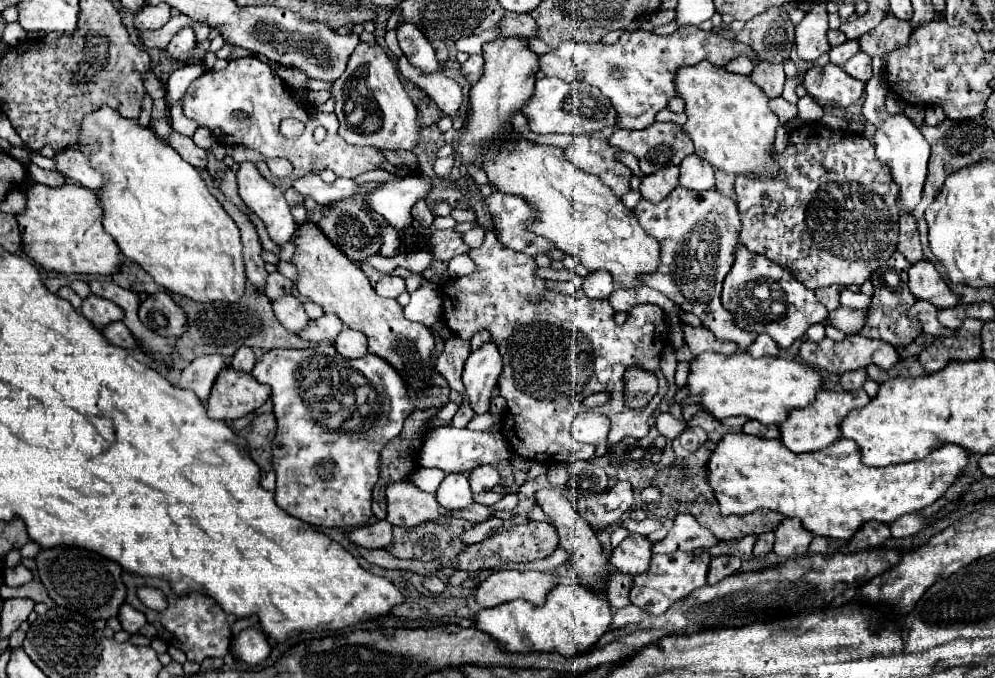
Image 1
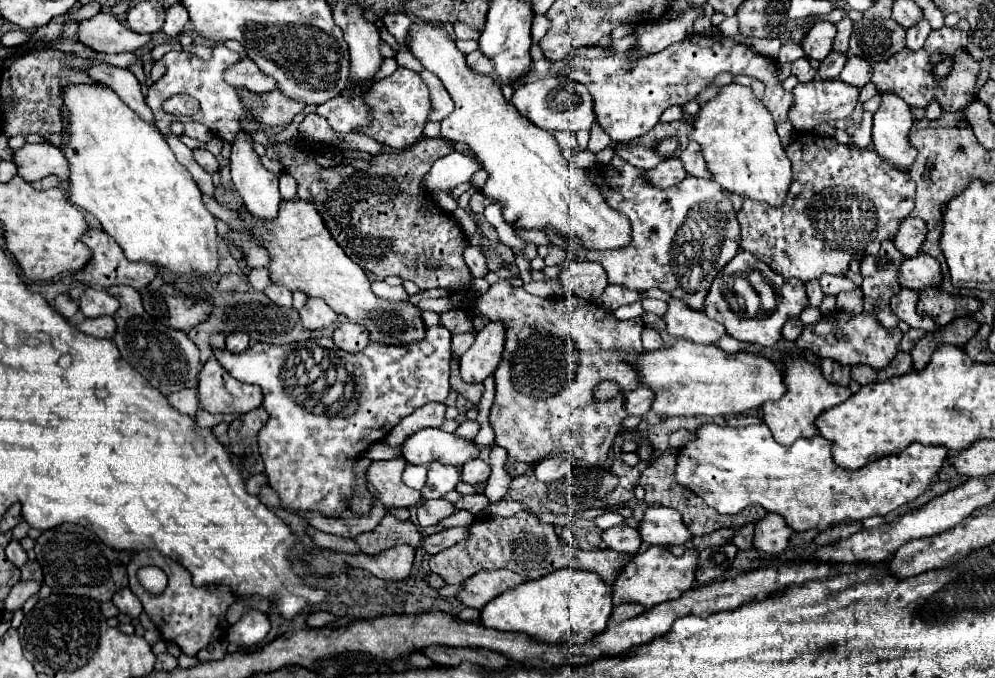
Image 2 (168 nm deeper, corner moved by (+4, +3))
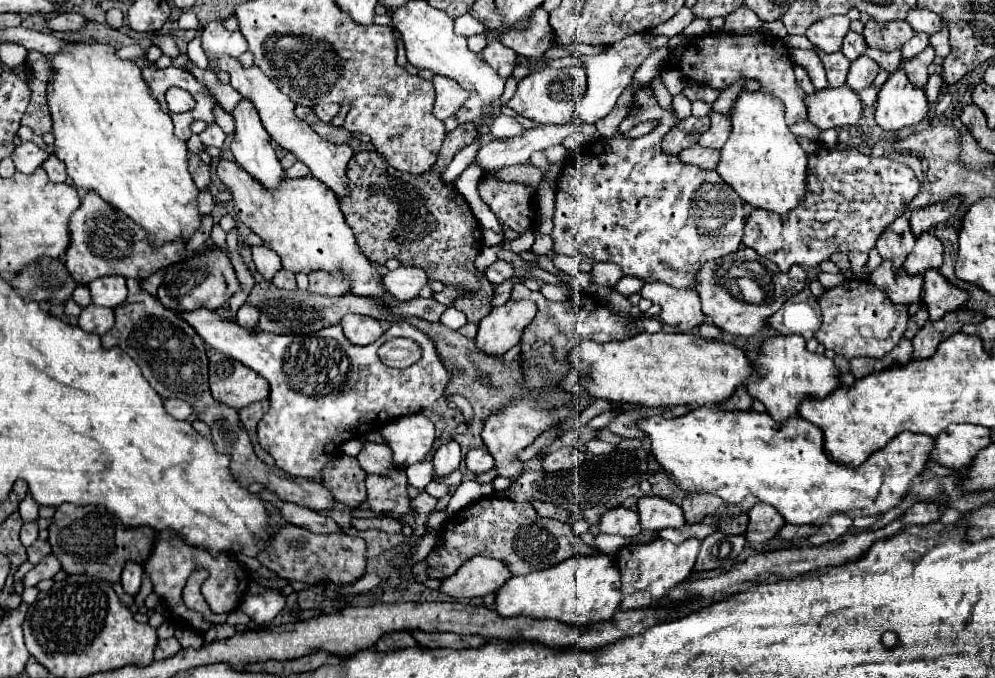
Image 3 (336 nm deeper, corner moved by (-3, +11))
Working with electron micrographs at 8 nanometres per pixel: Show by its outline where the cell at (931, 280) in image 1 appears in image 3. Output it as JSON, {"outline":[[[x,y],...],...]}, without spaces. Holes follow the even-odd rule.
{"outline":[[[922,232],[920,236],[916,236],[916,246],[908,254],[902,268],[908,274],[922,274],[930,268],[938,270],[942,264],[942,252],[942,242],[932,232]]]}

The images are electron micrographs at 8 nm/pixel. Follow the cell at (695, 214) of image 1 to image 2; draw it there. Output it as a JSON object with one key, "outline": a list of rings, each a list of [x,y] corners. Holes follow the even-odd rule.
{"outline":[[[617,156],[609,166],[595,166],[591,172],[593,180],[603,188],[607,204],[631,220],[633,242],[615,252],[583,252],[575,244],[571,244],[571,250],[577,254],[577,260],[599,262],[609,274],[611,284],[635,290],[657,286],[683,300],[689,308],[703,312],[713,278],[739,250],[739,224],[733,204],[717,182],[685,178],[669,190],[659,190],[643,184],[639,172],[639,168],[631,168]]]}

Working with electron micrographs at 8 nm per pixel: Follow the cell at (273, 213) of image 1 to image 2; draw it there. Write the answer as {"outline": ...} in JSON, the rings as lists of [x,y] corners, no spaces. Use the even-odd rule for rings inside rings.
{"outline":[[[239,136],[237,142],[233,142],[233,150],[231,150],[231,178],[235,184],[235,190],[239,192],[239,196],[243,198],[245,208],[257,218],[257,220],[275,220],[279,214],[279,204],[281,204],[281,196],[279,196],[279,178],[265,170],[259,162],[259,156],[255,154],[253,146],[251,146],[251,138],[247,136]]]}

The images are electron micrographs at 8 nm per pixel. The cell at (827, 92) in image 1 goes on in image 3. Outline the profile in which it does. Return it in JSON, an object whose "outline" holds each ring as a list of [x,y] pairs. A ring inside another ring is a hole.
{"outline":[[[826,88],[814,92],[814,96],[806,96],[806,110],[808,120],[818,126],[820,130],[828,128],[844,128],[854,126],[862,116],[862,102],[860,96],[844,88]]]}

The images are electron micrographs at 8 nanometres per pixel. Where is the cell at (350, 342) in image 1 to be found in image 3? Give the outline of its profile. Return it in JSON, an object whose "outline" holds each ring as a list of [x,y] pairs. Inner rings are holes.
{"outline":[[[346,314],[342,318],[342,328],[344,328],[344,336],[360,346],[372,344],[376,342],[382,334],[384,334],[384,326],[368,316],[358,316],[358,314]]]}

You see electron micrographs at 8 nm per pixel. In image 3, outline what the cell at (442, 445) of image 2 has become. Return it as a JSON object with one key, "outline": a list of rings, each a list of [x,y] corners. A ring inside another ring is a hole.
{"outline":[[[424,414],[396,418],[380,428],[380,434],[392,450],[392,462],[398,468],[422,462],[436,440],[436,428]]]}

